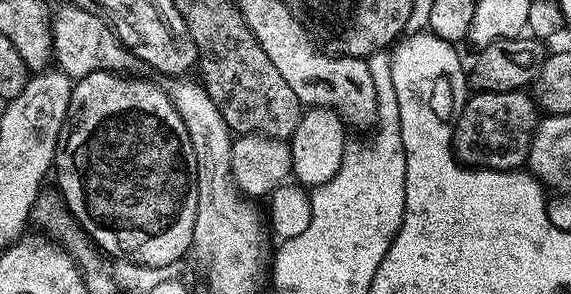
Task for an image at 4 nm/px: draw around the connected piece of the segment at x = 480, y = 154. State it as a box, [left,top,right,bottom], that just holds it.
[454,91,540,172]

